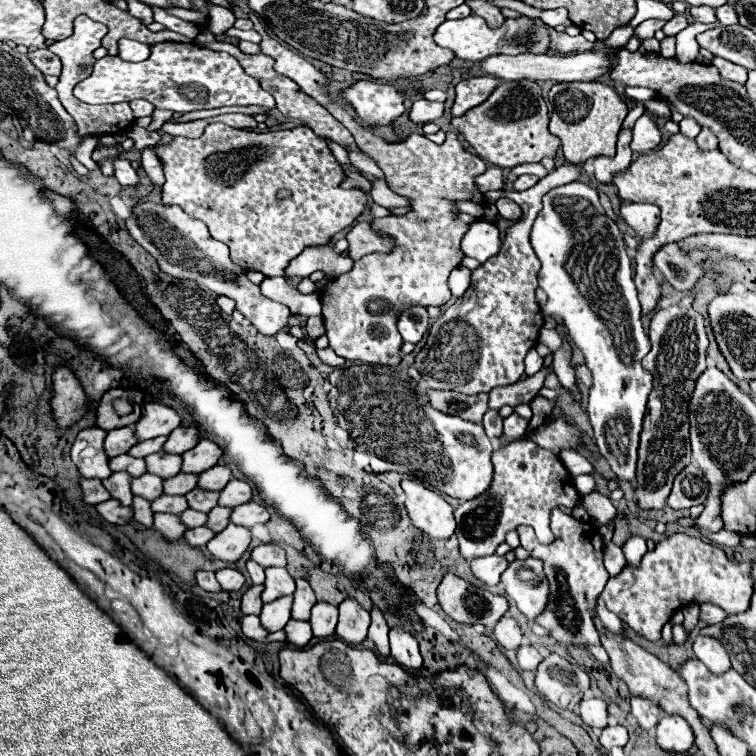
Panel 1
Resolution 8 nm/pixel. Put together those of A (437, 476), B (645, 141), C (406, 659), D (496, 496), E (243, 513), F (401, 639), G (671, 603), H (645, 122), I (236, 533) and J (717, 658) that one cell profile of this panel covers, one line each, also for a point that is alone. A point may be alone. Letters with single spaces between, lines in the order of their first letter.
A
B H
C F
D
E
G
I
J

